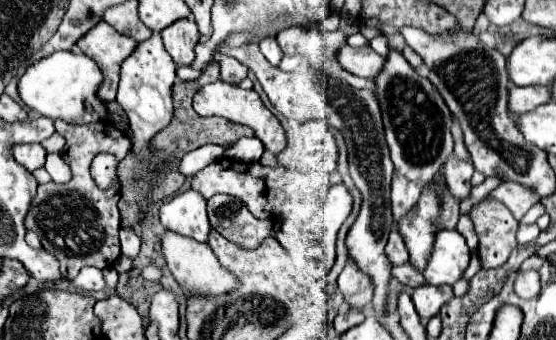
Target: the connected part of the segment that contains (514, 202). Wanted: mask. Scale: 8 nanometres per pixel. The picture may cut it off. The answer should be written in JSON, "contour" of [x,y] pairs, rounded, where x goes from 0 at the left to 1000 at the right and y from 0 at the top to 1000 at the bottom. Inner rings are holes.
{"contour":[[[926,538],[897,544],[890,562],[883,562],[883,579],[905,591],[919,615],[919,626],[930,650],[937,650],[937,638],[951,621],[955,603],[971,591],[969,576],[960,562],[941,544],[926,544]]]}

